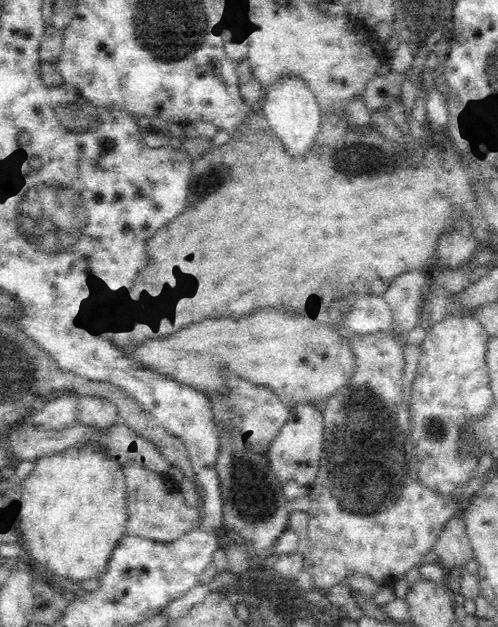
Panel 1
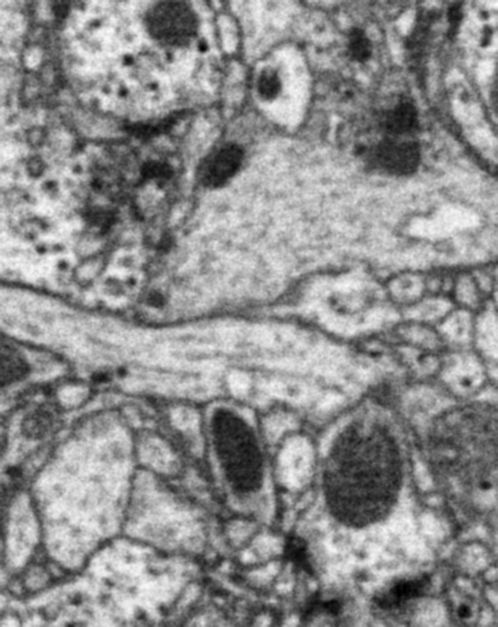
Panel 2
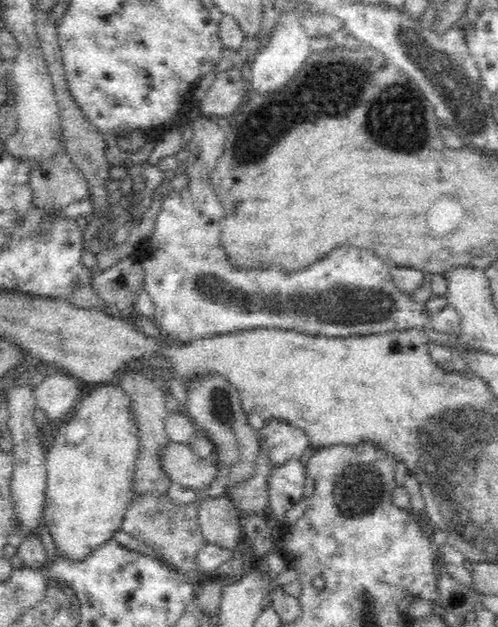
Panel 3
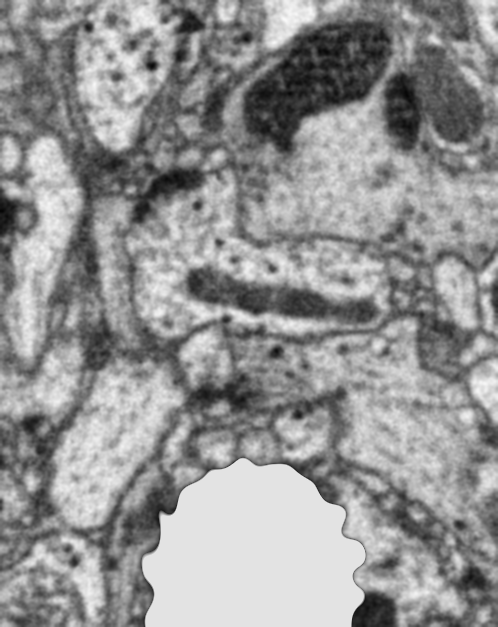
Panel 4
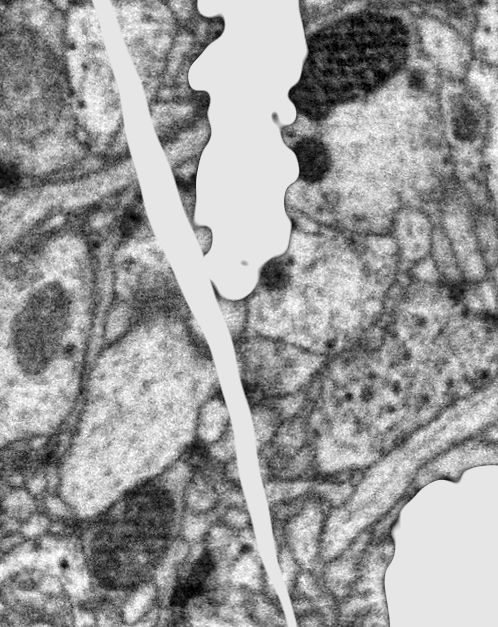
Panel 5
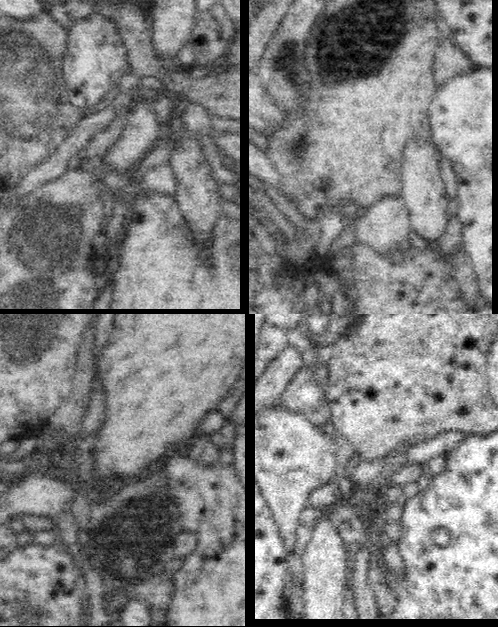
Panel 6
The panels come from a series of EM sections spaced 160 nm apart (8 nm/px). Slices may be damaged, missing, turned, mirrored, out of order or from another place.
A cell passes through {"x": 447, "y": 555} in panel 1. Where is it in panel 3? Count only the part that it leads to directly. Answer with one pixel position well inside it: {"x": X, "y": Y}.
{"x": 490, "y": 579}

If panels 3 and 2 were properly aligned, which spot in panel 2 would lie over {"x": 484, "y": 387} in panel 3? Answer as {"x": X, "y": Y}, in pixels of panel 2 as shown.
{"x": 485, "y": 387}

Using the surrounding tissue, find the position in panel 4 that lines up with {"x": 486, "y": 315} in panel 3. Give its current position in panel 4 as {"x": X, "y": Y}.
{"x": 479, "y": 319}

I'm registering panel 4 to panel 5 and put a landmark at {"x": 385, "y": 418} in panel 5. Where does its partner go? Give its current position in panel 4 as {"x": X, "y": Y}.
{"x": 369, "y": 416}

